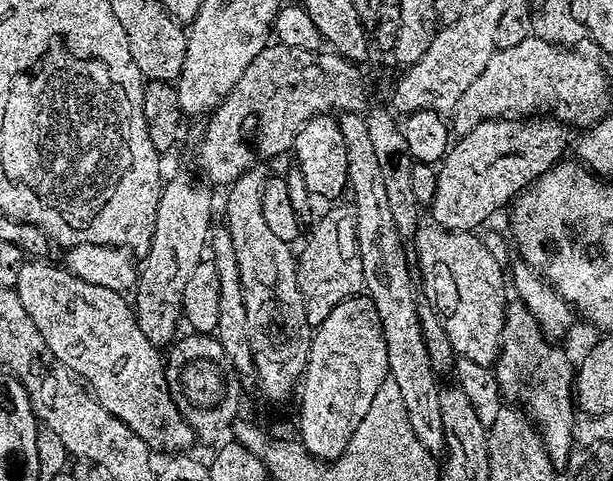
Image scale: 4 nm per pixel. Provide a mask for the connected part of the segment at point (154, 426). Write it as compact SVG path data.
M42 259L35 261L38 261L35 265L26 263L19 272L16 292L20 303L24 303L24 311L32 315L32 323L36 323L40 335L44 335L44 343L48 343L52 355L56 355L61 365L85 382L92 396L104 407L104 411L125 423L149 449L157 452L159 449L165 455L178 455L189 450L186 448L196 441L194 428L187 423L172 392L171 382L170 385L166 382L166 369L158 354L161 353L159 346L153 345L148 335L140 331L131 302L125 301L127 298L123 294L108 287L84 283L84 279L74 277L64 267L56 269L52 265L45 265Z

